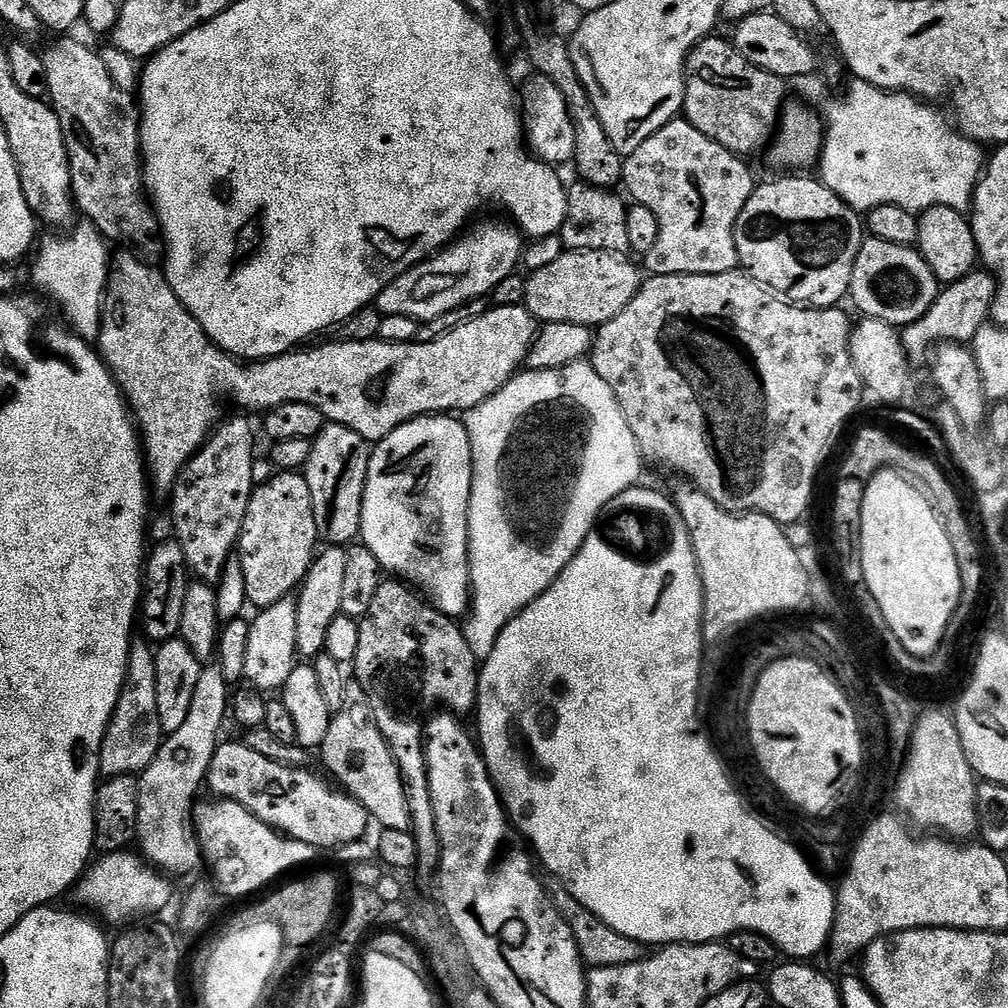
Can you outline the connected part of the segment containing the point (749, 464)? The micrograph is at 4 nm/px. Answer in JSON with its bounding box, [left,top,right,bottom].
[590,270,866,526]

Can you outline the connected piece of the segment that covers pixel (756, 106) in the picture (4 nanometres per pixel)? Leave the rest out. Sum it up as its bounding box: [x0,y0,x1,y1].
[683,35,788,158]

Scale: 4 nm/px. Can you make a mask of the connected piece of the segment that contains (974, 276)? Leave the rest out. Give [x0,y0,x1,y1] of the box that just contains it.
[903,270,996,365]

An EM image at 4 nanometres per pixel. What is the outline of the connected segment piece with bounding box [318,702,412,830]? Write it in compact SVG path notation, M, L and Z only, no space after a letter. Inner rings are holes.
M345 703L344 707L333 715L326 730L326 738L318 750L318 756L324 763L323 771L343 791L355 798L368 811L369 817L375 823L376 820L380 823L381 829L409 830L412 827L412 815L398 762L386 738L382 738L378 726L372 721L372 712L367 703L359 703Z

